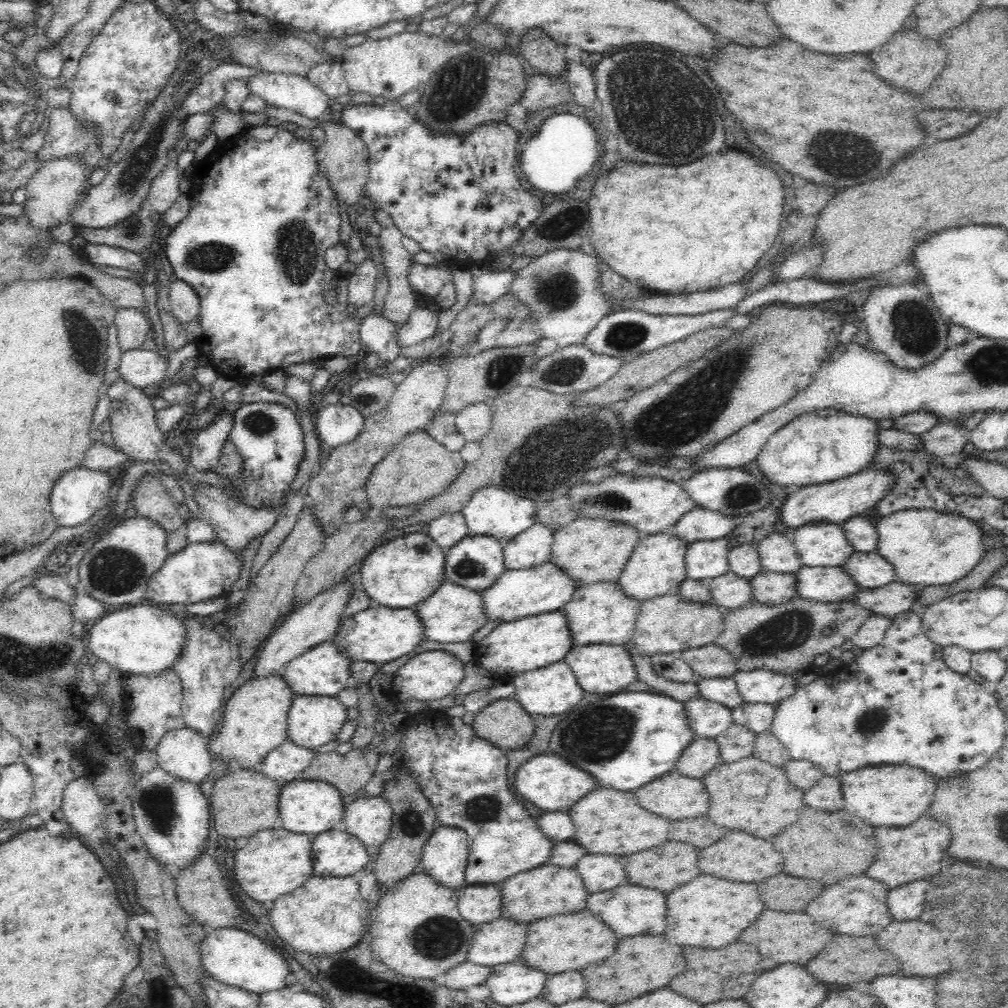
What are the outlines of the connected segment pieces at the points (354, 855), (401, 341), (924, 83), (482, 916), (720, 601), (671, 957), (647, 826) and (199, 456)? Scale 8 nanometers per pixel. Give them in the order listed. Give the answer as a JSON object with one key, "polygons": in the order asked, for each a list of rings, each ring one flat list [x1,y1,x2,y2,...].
{"polygons":[[[342,827,327,830,312,838,312,872,319,877,347,877,365,868,370,860,358,837]],[[435,301,414,309,406,324,401,325,398,334,396,334,398,347,412,346,412,344,418,344,433,336,441,312,442,309]],[[896,32,894,38,886,42,886,46,880,46,878,50,872,52,870,60,874,66,874,74,878,74,878,78,882,78,886,84,904,88,914,96,920,96,930,88,934,78,944,70,946,50,936,40,926,40,916,32]],[[467,885,457,890,458,912,474,926,492,922,502,913,499,885]],[[732,571,707,581,713,604,723,610,732,610,752,602,752,587,749,579,738,577]],[[664,934,622,938,618,942,614,956,602,960,600,964,586,966,582,970,584,980,586,980,584,997,602,1000,608,1004,622,1004,650,990,666,986,674,976,678,976,686,968,686,964,688,962,682,956,682,948,676,944,670,944]],[[600,786,576,802,567,813,574,822,572,838,576,838,576,843,582,844,590,854,636,854,668,840,670,820,642,810,634,800,633,791,618,792]],[[233,413,221,414,214,426,199,432,197,440,191,443,189,462,192,470,200,472,216,472,220,462,220,454,224,441,228,439,233,427]]]}

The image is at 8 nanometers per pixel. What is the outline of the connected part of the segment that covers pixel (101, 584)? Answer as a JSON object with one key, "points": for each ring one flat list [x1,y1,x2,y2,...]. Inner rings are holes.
{"points":[[138,514,124,517,82,556,78,563,79,587,104,606,143,601,149,578,168,558,166,538,166,532,149,518]]}

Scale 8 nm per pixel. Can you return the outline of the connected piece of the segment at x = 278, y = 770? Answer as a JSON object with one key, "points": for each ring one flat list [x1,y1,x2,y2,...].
{"points":[[287,739,261,760,263,773,281,784,292,782,302,777,301,772,306,770,315,753]]}

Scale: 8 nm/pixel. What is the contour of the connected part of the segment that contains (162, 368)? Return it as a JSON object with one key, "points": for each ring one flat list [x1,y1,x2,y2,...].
{"points":[[139,347,122,353,118,369,128,383,143,389,161,382,168,366,164,357,161,357,156,350]]}

